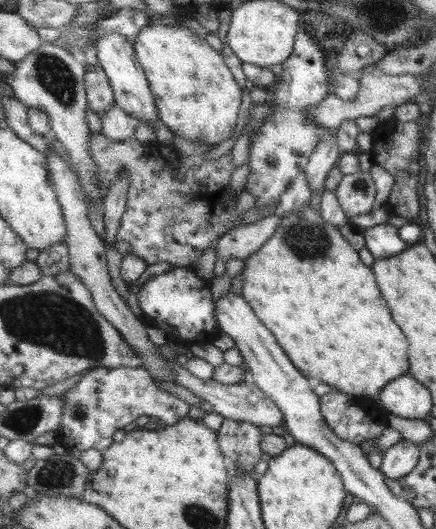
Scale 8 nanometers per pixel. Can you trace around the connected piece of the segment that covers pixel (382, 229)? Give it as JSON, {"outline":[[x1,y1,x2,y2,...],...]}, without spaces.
{"outline":[[386,223,362,230,365,247,370,250,376,260,393,257,409,246,400,239,398,229,398,225]]}

